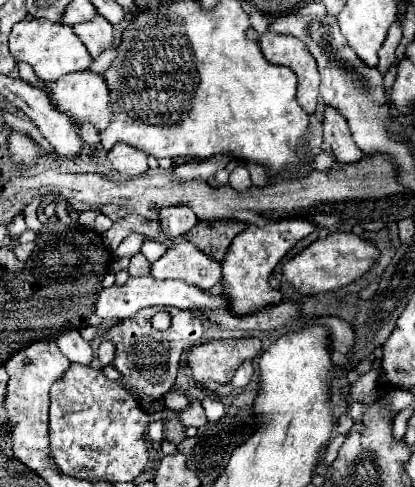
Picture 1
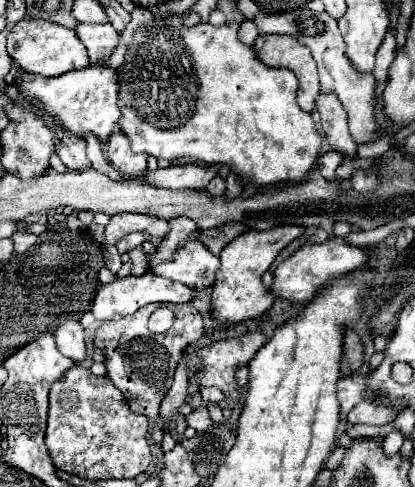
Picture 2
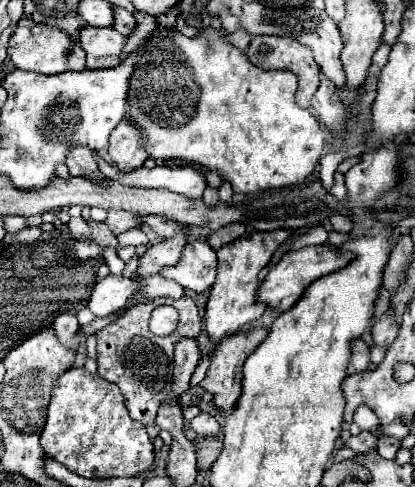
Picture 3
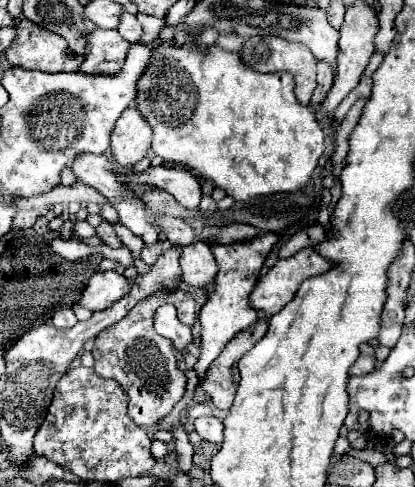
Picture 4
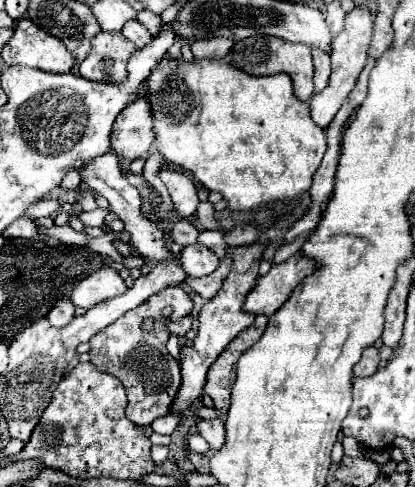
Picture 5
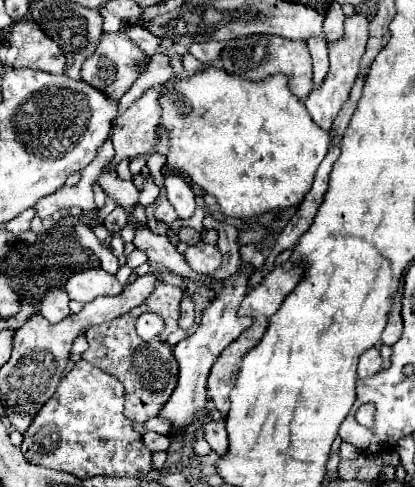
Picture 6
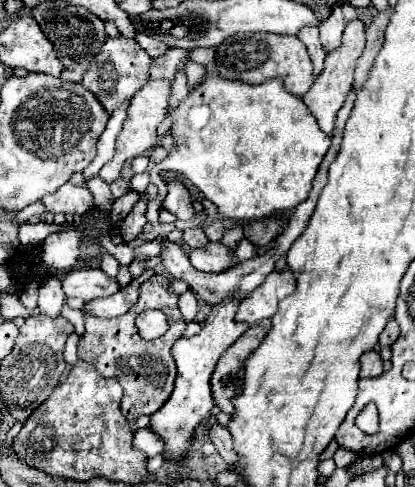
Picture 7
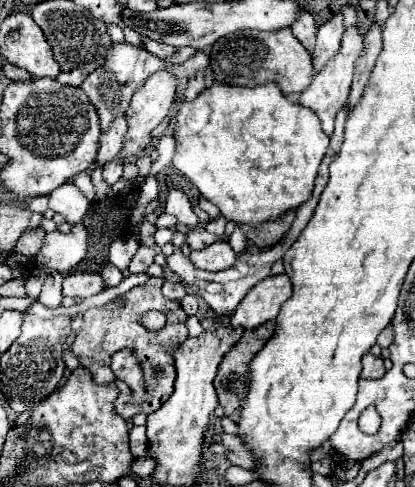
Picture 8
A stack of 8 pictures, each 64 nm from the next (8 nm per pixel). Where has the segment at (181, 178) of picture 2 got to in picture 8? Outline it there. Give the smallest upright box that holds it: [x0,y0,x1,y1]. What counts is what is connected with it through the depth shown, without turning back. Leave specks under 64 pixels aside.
[164,188,198,228]

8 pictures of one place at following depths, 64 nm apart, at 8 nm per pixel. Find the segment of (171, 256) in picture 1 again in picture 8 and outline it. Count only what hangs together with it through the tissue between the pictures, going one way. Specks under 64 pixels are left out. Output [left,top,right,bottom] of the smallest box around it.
[190,240,236,272]

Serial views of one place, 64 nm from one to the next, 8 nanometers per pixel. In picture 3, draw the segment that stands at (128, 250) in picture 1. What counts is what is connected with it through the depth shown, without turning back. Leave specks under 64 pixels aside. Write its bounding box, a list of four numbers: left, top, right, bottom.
[118,230,148,248]

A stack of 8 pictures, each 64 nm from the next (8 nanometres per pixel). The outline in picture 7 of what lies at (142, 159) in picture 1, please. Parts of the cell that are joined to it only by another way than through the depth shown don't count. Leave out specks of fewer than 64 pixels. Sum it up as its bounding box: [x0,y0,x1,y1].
[100,80,170,182]

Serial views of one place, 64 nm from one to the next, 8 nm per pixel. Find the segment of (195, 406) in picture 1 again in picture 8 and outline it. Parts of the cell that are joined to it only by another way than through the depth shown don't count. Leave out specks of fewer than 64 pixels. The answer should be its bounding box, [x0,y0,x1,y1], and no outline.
[220,432,254,470]

